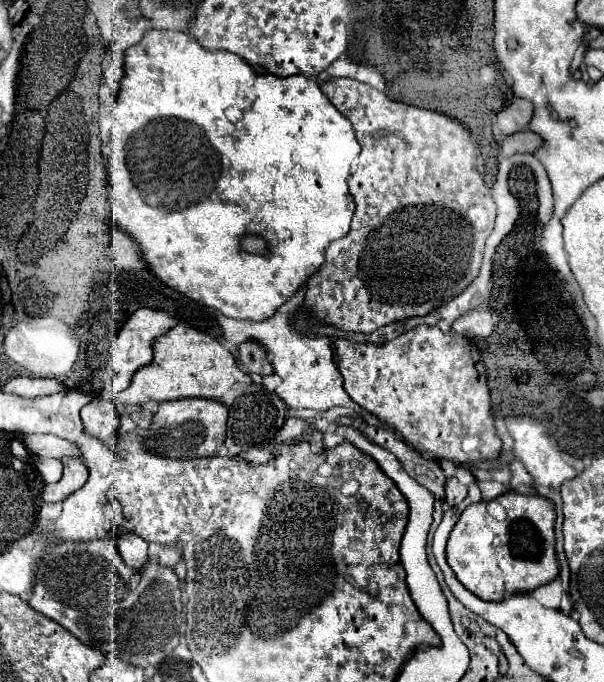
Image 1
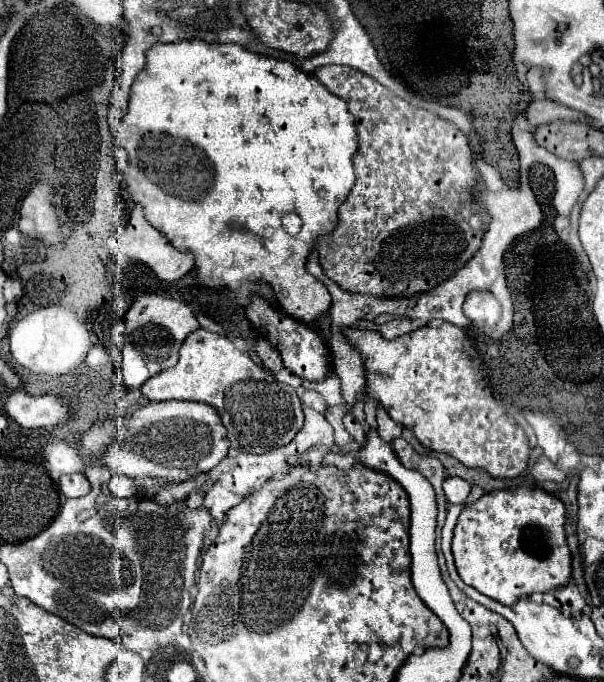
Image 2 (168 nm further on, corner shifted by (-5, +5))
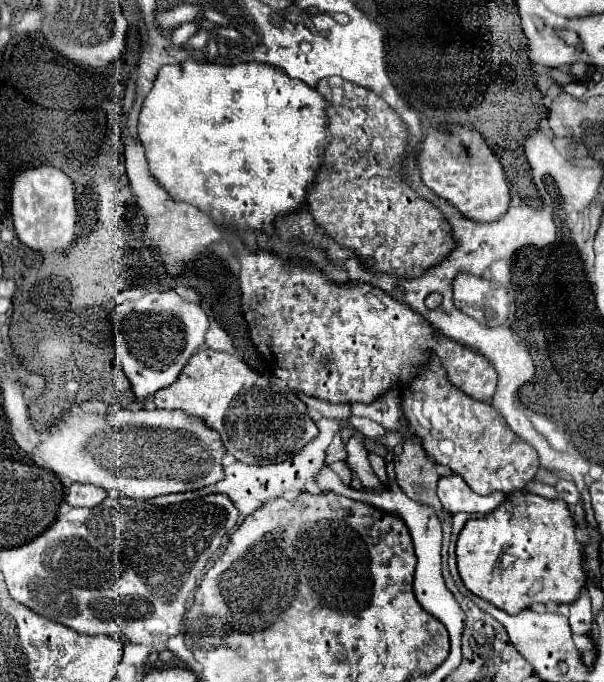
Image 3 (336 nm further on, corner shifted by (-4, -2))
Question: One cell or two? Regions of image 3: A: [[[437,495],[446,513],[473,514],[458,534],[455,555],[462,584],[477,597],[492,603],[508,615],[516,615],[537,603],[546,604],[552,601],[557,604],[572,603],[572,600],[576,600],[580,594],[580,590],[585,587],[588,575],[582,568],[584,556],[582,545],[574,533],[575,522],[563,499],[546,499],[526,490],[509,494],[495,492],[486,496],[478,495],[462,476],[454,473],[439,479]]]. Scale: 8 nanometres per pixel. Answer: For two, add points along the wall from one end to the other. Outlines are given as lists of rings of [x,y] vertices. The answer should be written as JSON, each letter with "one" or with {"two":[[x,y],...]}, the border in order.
{"A":{"two":[[507,494],[497,506],[487,513],[473,515]]}}

